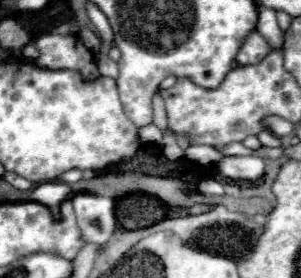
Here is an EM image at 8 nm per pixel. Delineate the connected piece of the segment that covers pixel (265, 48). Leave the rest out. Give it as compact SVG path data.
M252 31L250 37L244 41L242 49L236 55L236 63L238 65L256 65L260 63L260 59L264 59L270 53L270 45L266 43L266 39L258 33Z

